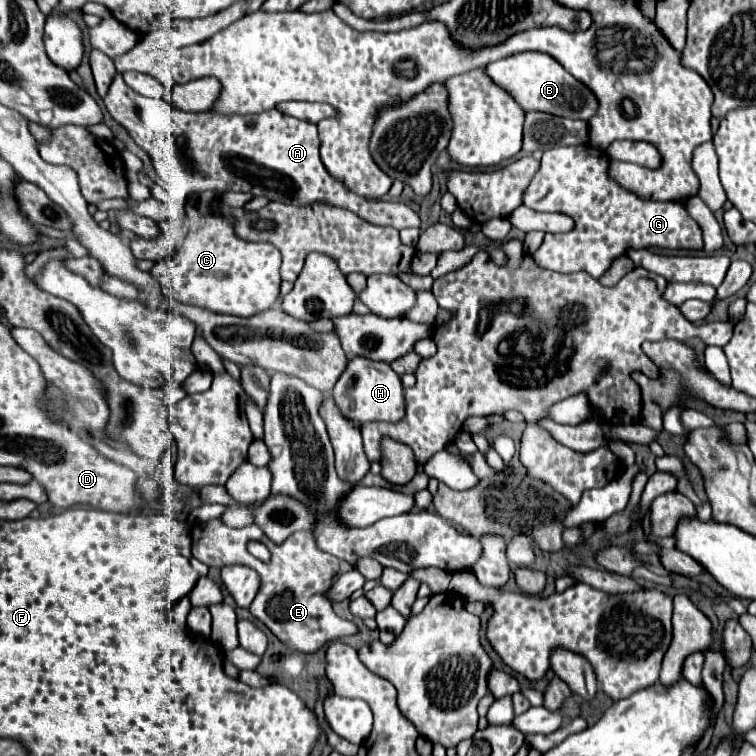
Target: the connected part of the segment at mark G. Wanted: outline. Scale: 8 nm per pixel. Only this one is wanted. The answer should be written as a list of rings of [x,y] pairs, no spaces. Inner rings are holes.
[[[586,145],[546,151],[538,173],[524,191],[524,205],[534,211],[564,213],[574,219],[572,231],[546,233],[540,249],[532,255],[540,267],[558,273],[586,271],[598,279],[612,265],[612,259],[624,255],[626,249],[702,249],[702,231],[680,203],[638,199],[608,177],[606,155]]]

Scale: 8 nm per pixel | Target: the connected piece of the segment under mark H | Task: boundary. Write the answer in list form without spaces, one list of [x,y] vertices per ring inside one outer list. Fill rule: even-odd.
[[[354,357],[348,361],[346,371],[340,375],[332,399],[340,413],[362,427],[368,421],[400,421],[406,415],[406,401],[404,401],[404,387],[400,375],[384,361],[370,361],[366,357]]]

